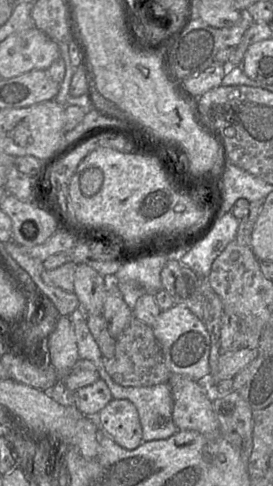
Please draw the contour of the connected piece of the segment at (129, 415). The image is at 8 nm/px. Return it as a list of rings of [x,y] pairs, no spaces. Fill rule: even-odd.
[[[112,399],[98,414],[97,416],[88,416],[94,418],[100,430],[115,441],[119,446],[127,450],[134,450],[143,443],[143,432],[140,423],[139,415],[135,405],[127,399]]]

